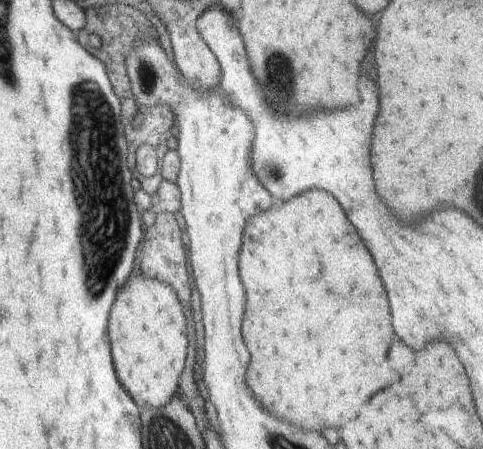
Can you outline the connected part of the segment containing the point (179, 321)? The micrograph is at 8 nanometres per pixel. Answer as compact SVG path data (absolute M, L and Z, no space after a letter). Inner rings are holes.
M138 271L132 273L128 284L116 294L108 318L108 338L114 368L126 392L138 406L164 408L172 398L181 395L178 386L188 356L188 337L183 306L174 289L154 278L144 278Z

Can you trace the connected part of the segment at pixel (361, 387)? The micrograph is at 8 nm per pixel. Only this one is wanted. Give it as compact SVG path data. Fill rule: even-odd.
M306 190L306 194L300 194L298 198L292 198L288 202L282 202L280 206L272 206L272 210L266 210L264 214L254 214L249 218L244 229L241 249L239 252L238 266L244 290L246 290L247 305L242 319L242 338L250 354L248 372L246 372L246 386L252 390L254 398L262 404L264 410L268 410L272 416L292 422L304 430L338 430L338 426L346 426L370 398L378 390L386 388L386 370L382 370L382 362L386 362L386 352L390 350L390 344L394 342L394 332L390 324L390 308L386 290L380 282L378 270L374 266L374 260L364 246L362 238L346 218L340 204L322 190Z

